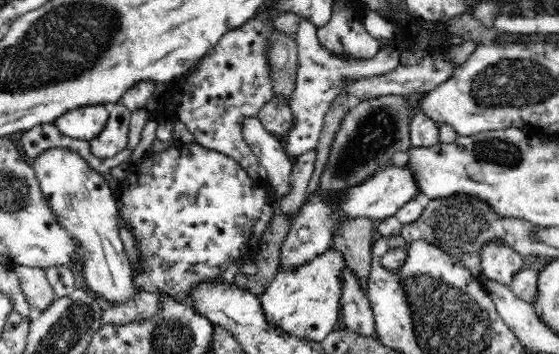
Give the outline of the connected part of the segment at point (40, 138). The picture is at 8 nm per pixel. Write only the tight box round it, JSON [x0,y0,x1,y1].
[18,124,133,175]

